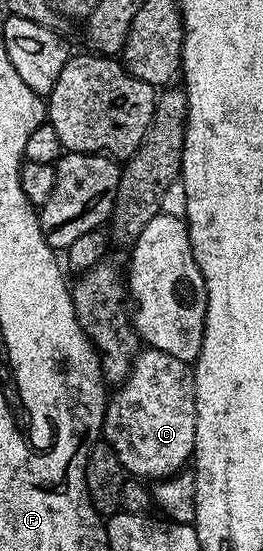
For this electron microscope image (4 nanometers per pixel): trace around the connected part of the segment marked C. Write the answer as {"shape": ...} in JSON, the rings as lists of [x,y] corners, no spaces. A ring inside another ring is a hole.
{"shape":[[[144,348],[132,359],[132,366],[128,369],[128,374],[124,377],[123,382],[119,383],[113,390],[116,391],[114,391],[113,394],[111,391],[104,408],[104,429],[102,431],[102,438],[103,441],[107,442],[110,448],[114,448],[118,460],[122,460],[125,471],[127,471],[129,475],[135,476],[141,480],[149,480],[148,478],[152,478],[151,480],[169,478],[171,474],[183,471],[185,467],[187,467],[184,466],[187,462],[189,465],[196,448],[196,380],[193,367],[189,365],[189,363],[178,360],[174,356],[170,356],[161,350]]]}

